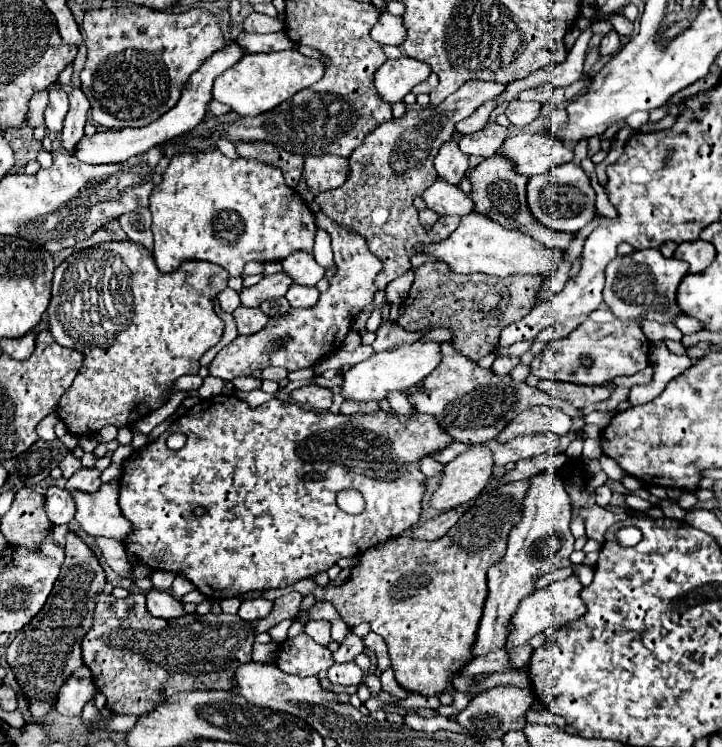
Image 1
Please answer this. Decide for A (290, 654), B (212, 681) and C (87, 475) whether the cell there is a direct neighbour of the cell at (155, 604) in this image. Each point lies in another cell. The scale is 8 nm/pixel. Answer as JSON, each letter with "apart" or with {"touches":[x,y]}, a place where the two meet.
{"A":"apart","B":{"touches":[159,616]},"C":"apart"}

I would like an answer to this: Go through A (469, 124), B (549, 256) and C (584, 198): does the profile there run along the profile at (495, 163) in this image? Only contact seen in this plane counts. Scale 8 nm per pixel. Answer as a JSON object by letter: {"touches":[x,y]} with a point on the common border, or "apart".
{"A":"apart","B":{"touches":[496,222]},"C":{"touches":[537,219]}}

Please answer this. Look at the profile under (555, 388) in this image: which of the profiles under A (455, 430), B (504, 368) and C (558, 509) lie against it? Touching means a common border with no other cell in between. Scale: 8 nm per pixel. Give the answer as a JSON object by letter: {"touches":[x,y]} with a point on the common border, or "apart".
{"A":{"touches":[557,398]},"B":"apart","C":"apart"}

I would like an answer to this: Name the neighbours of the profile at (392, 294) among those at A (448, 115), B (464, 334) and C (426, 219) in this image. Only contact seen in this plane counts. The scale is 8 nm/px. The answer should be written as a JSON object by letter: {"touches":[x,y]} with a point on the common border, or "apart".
{"A":{"touches":[396,277]},"B":{"touches":[410,288]},"C":"apart"}

